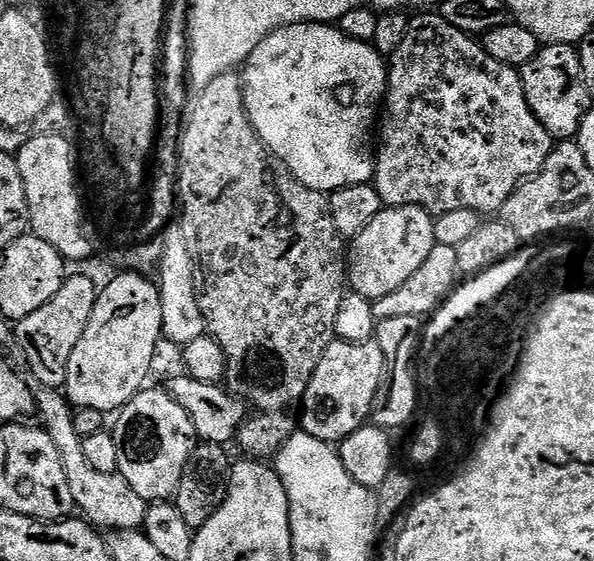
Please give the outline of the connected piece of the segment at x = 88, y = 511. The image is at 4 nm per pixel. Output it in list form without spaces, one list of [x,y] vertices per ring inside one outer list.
[[[37,385],[34,393],[39,417],[44,417],[43,429],[47,430],[50,440],[54,440],[62,456],[62,468],[66,468],[66,484],[70,484],[70,496],[74,496],[76,501],[75,509],[81,510],[79,513],[101,531],[139,531],[144,525],[149,503],[138,496],[138,492],[134,492],[130,484],[126,484],[119,472],[106,474],[90,468],[86,452],[82,452],[82,434],[76,431],[76,422],[72,419],[73,407],[61,391]]]

